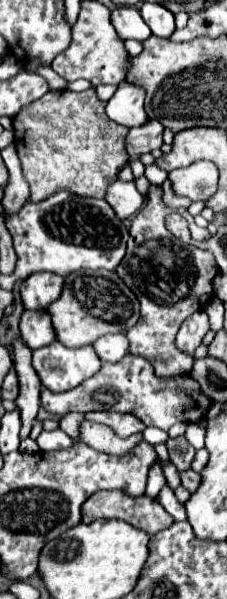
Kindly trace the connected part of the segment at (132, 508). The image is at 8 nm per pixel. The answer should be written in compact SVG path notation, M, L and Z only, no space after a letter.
M100 490L82 506L82 522L90 524L100 518L116 518L130 522L138 530L156 534L168 528L174 518L152 498L128 498L120 490Z

